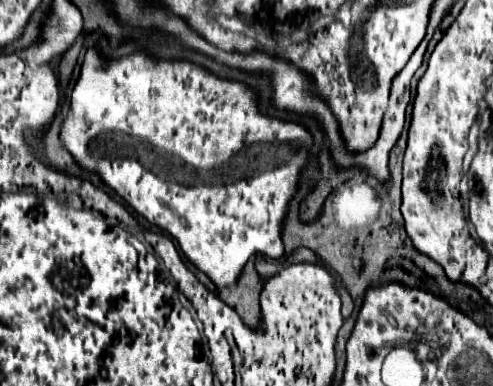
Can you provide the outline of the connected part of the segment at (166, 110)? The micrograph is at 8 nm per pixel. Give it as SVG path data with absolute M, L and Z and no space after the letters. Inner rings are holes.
M88 49L86 59L82 63L82 73L74 85L72 97L70 97L70 109L64 119L60 139L70 151L70 155L76 159L78 165L98 171L102 181L112 187L134 211L138 211L142 217L146 217L150 223L158 225L160 229L168 231L184 251L184 255L200 269L204 271L216 285L234 285L240 277L240 271L244 263L252 255L266 255L272 259L278 259L284 255L284 243L280 237L282 221L286 215L286 205L292 199L292 195L298 189L298 173L308 157L308 149L312 145L312 135L300 125L300 123L286 123L280 119L272 119L262 115L258 108L257 96L252 90L236 81L222 81L208 73L206 69L196 69L190 63L172 63L172 61L154 61L150 57L144 57L144 53L132 53L128 57L116 59L116 61L104 61L96 49Z

